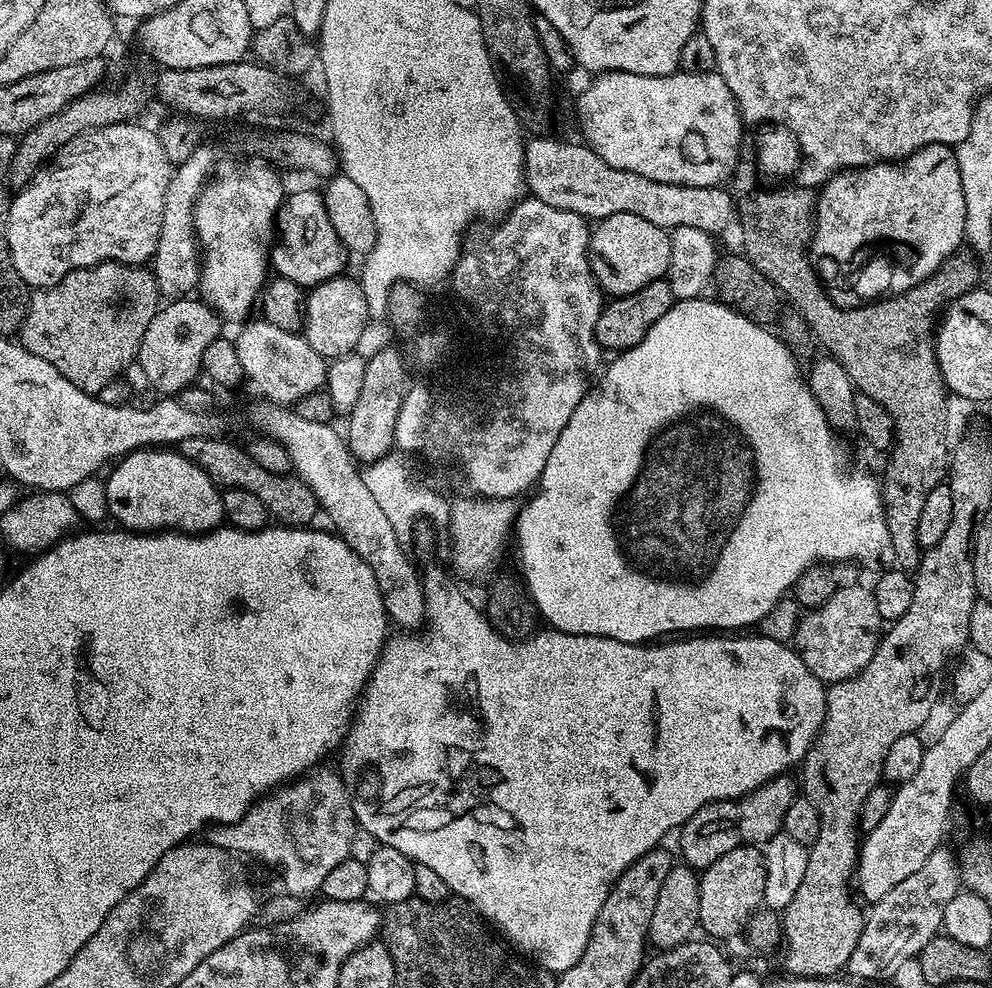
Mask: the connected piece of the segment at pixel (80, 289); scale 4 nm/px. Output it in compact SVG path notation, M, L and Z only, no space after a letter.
M107 260L95 264L93 268L74 270L57 284L33 291L28 302L28 313L18 333L18 340L30 354L46 358L46 362L50 362L50 366L54 366L58 374L74 382L78 390L100 394L106 385L119 377L116 375L128 363L132 364L137 359L143 334L161 304L160 288L156 285L156 275L152 273L151 267Z

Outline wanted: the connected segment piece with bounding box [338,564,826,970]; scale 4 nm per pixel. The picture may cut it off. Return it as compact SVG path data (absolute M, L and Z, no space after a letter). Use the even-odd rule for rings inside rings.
M428 564L422 568L422 579L424 581L424 601L426 602L426 629L428 628L428 640L416 636L420 634L396 634L387 641L384 649L380 651L380 661L372 671L372 677L368 679L368 685L364 688L363 697L353 715L352 724L348 728L348 734L344 738L342 751L339 753L340 765L338 771L344 778L344 784L348 791L352 793L352 808L356 812L357 825L363 831L370 833L377 842L377 845L393 847L406 858L412 860L415 865L430 866L430 870L435 870L446 882L449 893L453 897L461 896L464 900L469 900L471 907L477 912L488 912L492 920L497 920L500 925L506 928L507 934L512 936L512 941L520 944L522 949L528 951L532 958L538 958L542 966L561 968L567 970L571 963L578 962L582 958L582 950L586 950L586 942L590 938L590 930L602 910L602 902L610 894L610 890L616 885L616 880L631 864L638 862L642 854L646 854L652 848L661 843L660 840L667 832L675 833L686 821L702 806L706 806L715 800L737 800L739 796L744 796L748 792L754 791L758 786L762 786L767 780L773 780L775 776L783 776L791 773L792 767L799 765L804 756L812 749L812 741L820 733L820 727L824 721L824 702L826 699L825 685L802 662L800 653L795 647L789 646L782 641L772 641L768 637L759 634L736 634L731 640L728 634L692 634L687 638L672 638L667 642L649 642L647 644L627 644L618 642L614 638L605 636L583 636L582 634L566 634L555 630L540 630L535 636L528 637L527 640L507 640L503 634L496 631L492 626L492 621L488 619L483 611L480 612L468 601L468 596L459 588L461 585L454 579L453 573L447 567L440 564Z

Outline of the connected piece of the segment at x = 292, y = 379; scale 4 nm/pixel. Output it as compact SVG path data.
M252 318L234 336L238 362L242 362L247 383L252 383L261 392L265 401L281 406L295 406L298 398L319 392L324 388L328 373L325 357L319 356L310 342L300 332L282 330L274 322Z

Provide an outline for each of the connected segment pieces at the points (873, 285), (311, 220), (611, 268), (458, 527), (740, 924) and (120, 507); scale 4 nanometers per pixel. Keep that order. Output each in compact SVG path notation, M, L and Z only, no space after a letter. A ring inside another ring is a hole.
M931 144L925 148L919 148L914 154L905 156L903 160L889 162L886 164L871 164L865 168L849 168L847 172L837 172L824 181L816 197L816 218L812 230L812 242L810 252L813 257L824 256L818 260L818 272L821 277L833 276L836 280L848 280L848 288L857 296L857 301L868 302L884 293L898 293L910 290L915 284L920 284L934 270L941 267L945 260L952 256L965 243L964 227L966 226L966 198L962 194L962 174L958 170L955 151L946 144ZM890 240L885 248L880 248L876 256L872 256L872 245L874 242Z
M312 188L289 191L276 211L274 243L270 248L270 268L276 276L290 278L301 286L315 286L341 275L338 234L330 226L330 214L324 212L324 197Z
M610 214L591 229L588 261L594 278L609 297L634 294L650 282L665 279L670 266L670 235L638 214Z
M461 496L449 505L446 525L450 530L451 571L461 580L482 582L490 577L500 556L500 548L519 516L520 504L515 497L490 499Z
M743 844L741 848L735 848L722 854L722 858L718 858L718 862L703 869L699 873L699 877L699 927L703 931L705 928L709 932L705 932L709 937L720 942L724 942L727 936L736 936L739 932L741 935L745 931L748 921L764 902L766 866L763 851L759 847Z
M137 450L115 461L116 469L104 480L108 516L121 529L133 532L175 530L189 534L211 532L224 520L224 497L221 489L193 460L180 450Z

